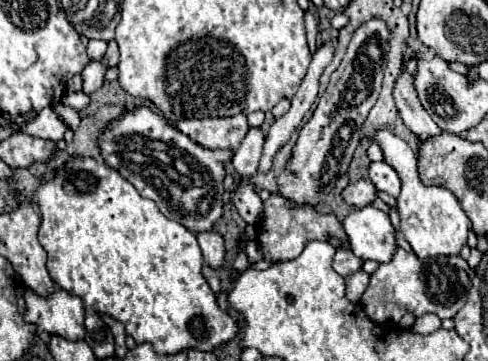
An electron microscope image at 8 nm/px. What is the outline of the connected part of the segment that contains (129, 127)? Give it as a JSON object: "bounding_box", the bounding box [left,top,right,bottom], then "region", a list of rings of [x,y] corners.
{"bounding_box":[99,108,225,232],"region":[[[135,108],[133,112],[125,112],[125,116],[117,118],[103,134],[99,136],[99,148],[105,164],[115,168],[123,178],[127,178],[143,198],[153,200],[161,214],[181,222],[185,228],[193,232],[211,230],[223,212],[223,178],[225,168],[217,158],[217,150],[207,150],[195,142],[191,142],[185,134],[173,128],[163,116],[155,114],[151,108]]]}

